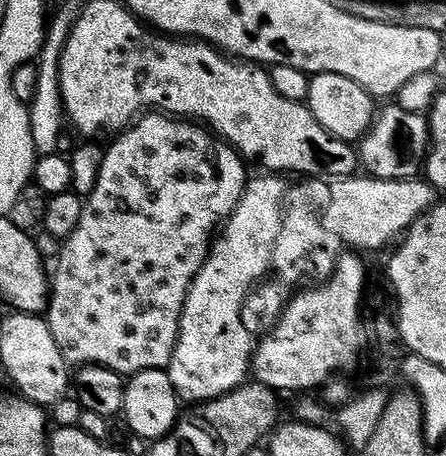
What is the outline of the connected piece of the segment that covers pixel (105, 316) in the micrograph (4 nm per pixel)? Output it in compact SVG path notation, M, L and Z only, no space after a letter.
M150 110L137 117L127 128L121 129L104 149L102 164L95 178L94 188L84 197L79 214L79 226L71 235L64 237L61 253L57 256L57 265L51 268L51 291L48 293L47 319L55 342L61 347L66 364L98 364L122 374L132 374L148 368L168 369L169 359L177 341L179 318L187 290L197 271L203 266L205 255L209 252L211 237L218 231L219 225L233 211L239 198L245 193L247 175L246 161L233 149L232 144L213 135L204 124L171 116L156 110Z

